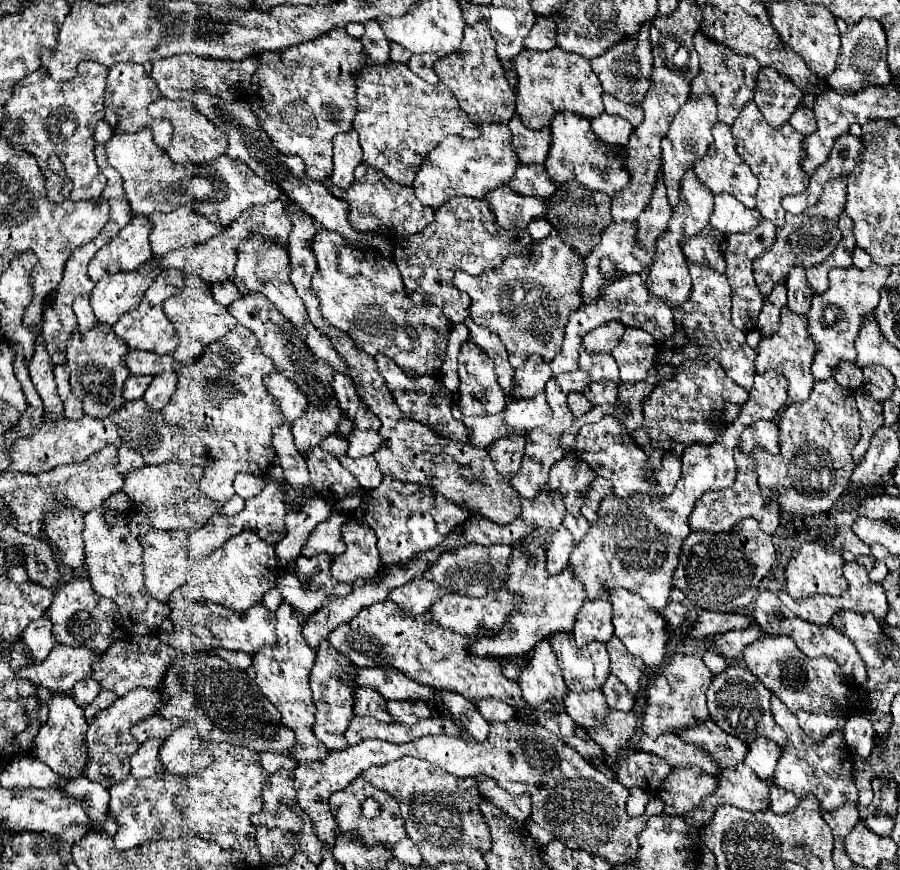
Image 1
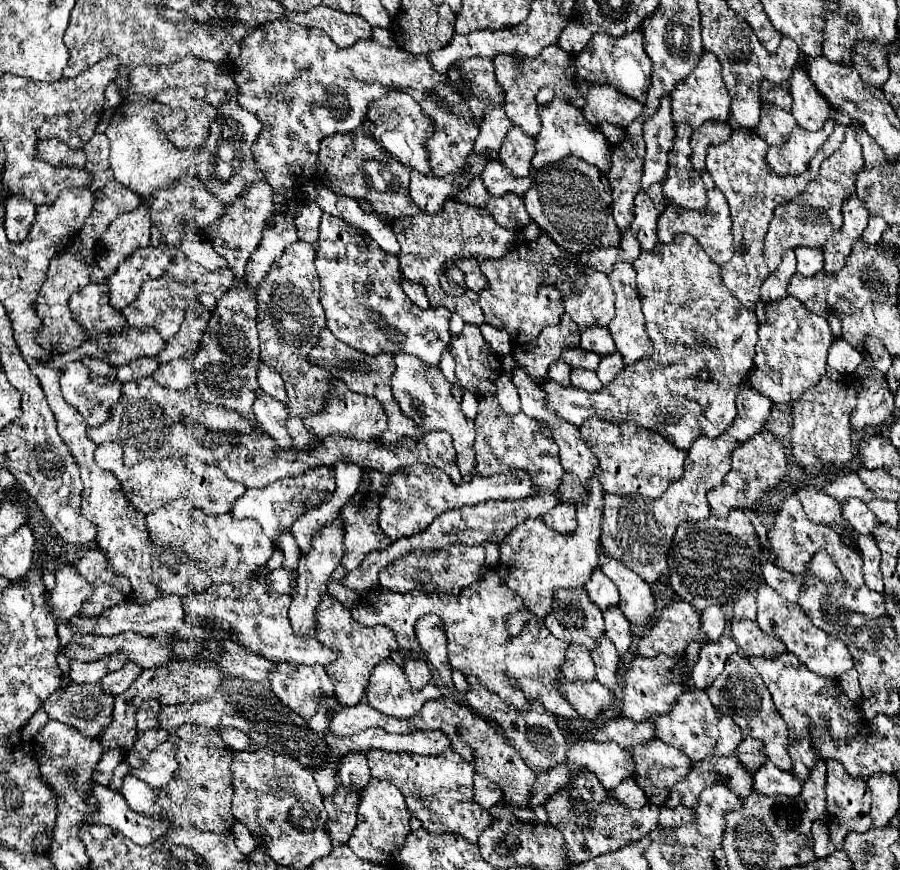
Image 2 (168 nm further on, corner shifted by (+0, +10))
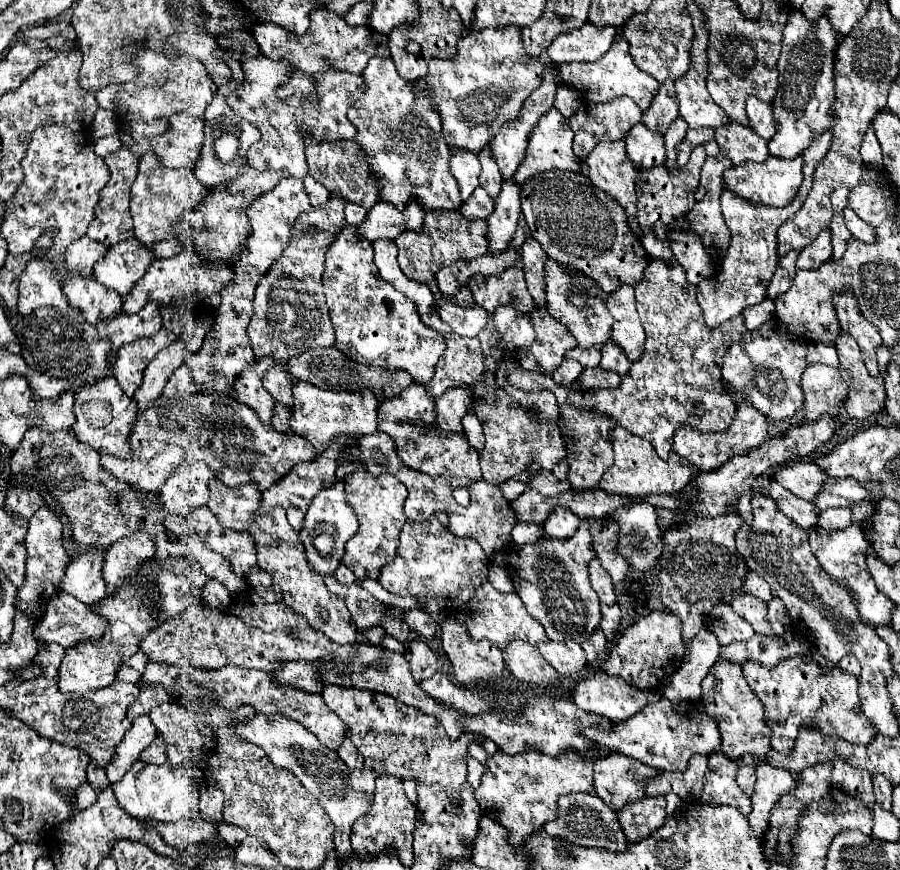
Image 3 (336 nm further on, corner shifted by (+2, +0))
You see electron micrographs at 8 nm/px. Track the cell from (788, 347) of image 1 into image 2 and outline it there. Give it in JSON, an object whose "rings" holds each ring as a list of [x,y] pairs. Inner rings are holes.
{"rings":[[[786,295],[784,299],[766,305],[766,323],[758,327],[758,337],[754,357],[756,367],[748,383],[774,403],[792,403],[822,379],[834,335],[828,321],[820,315],[812,315],[796,297]]]}

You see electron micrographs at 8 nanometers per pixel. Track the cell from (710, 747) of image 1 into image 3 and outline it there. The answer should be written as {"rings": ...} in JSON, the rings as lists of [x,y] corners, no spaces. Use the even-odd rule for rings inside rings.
{"rings":[[[660,699],[654,705],[646,705],[642,713],[634,713],[634,717],[612,725],[614,729],[610,729],[610,733],[602,733],[602,729],[586,729],[584,737],[660,771],[684,771],[692,755],[710,755],[718,751],[722,743],[718,723],[710,715],[702,715],[694,705],[686,705],[686,701]]]}

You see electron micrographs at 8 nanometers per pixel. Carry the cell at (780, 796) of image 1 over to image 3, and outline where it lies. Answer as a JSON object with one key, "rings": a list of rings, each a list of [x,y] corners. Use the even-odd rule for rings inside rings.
{"rings":[[[740,767],[740,769],[738,769],[738,775],[736,775],[736,783],[740,785],[740,789],[742,789],[746,795],[752,795],[754,783],[756,783],[754,769],[752,769],[752,767]]]}

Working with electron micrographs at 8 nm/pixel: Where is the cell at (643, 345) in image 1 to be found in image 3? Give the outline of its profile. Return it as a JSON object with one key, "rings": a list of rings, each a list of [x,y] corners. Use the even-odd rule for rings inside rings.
{"rings":[[[620,285],[618,291],[606,297],[606,305],[614,317],[612,337],[626,351],[632,361],[638,361],[644,353],[644,327],[636,311],[634,289],[628,285]]]}

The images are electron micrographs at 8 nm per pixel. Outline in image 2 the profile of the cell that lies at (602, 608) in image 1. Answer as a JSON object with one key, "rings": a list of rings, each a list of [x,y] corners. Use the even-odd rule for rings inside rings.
{"rings":[[[596,567],[592,571],[592,579],[584,585],[588,591],[588,597],[592,599],[592,603],[596,603],[600,607],[600,611],[618,605],[618,589],[616,585],[600,571],[600,567]]]}

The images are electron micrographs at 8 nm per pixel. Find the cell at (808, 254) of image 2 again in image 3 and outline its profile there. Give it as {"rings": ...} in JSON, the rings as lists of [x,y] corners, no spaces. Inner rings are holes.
{"rings":[[[824,229],[806,249],[800,251],[796,267],[798,269],[816,269],[818,265],[826,263],[832,257],[832,243],[830,243],[830,229]]]}

